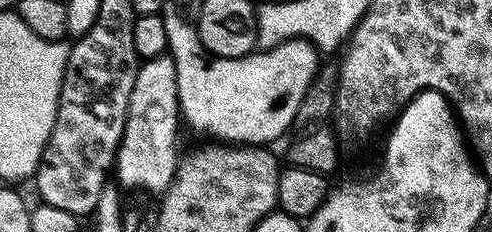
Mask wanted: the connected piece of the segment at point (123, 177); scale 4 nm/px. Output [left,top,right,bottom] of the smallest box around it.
[115,92,181,196]

